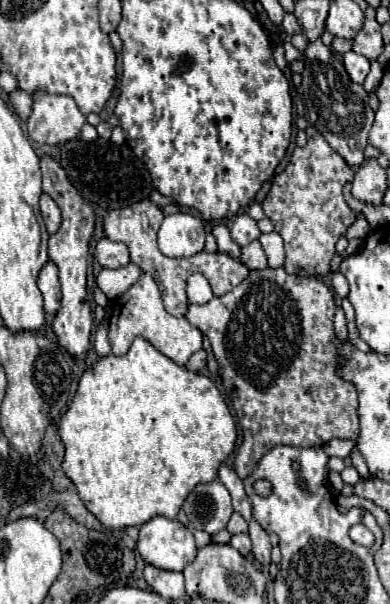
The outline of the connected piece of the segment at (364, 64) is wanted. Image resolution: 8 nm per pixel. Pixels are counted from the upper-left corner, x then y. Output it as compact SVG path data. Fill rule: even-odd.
M346 52L342 56L344 60L344 66L346 66L346 72L350 74L350 80L354 80L356 84L364 84L368 72L370 72L370 60L364 58L362 54L356 54L356 52Z

